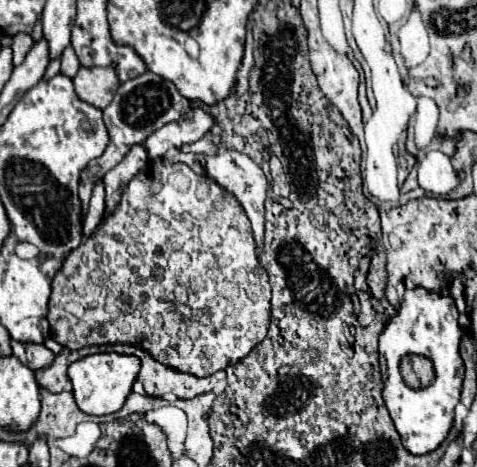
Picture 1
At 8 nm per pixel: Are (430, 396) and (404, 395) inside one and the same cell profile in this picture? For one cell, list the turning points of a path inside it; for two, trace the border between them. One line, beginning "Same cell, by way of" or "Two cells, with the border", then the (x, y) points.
Same cell, by way of (417, 401)

